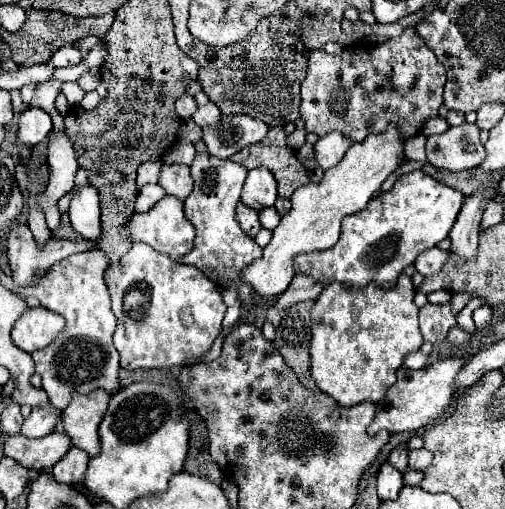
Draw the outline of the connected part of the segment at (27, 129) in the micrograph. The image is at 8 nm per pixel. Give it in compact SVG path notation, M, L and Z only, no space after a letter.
M28 108L20 114L20 130L18 130L18 144L28 148L38 146L52 130L52 120L48 112L42 108Z

